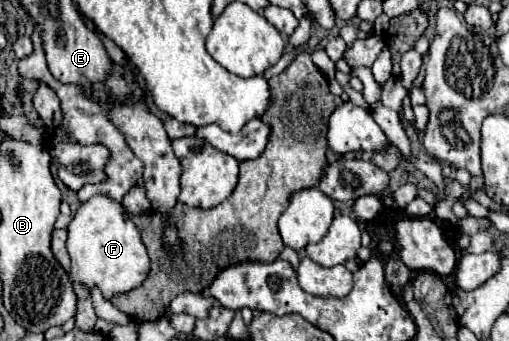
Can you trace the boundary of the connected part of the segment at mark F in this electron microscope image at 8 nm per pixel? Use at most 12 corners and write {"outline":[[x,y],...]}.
{"outline":[[82,202],[68,224],[72,280],[104,298],[146,280],[128,210]]}

